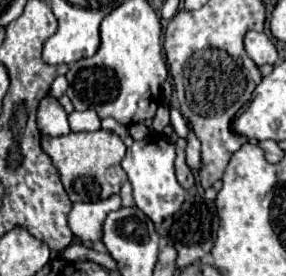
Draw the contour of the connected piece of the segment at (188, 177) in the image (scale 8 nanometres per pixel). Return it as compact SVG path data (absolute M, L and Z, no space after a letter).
M178 139L176 141L176 179L184 189L190 189L194 185L194 175L186 165L184 149L186 149L186 139Z

